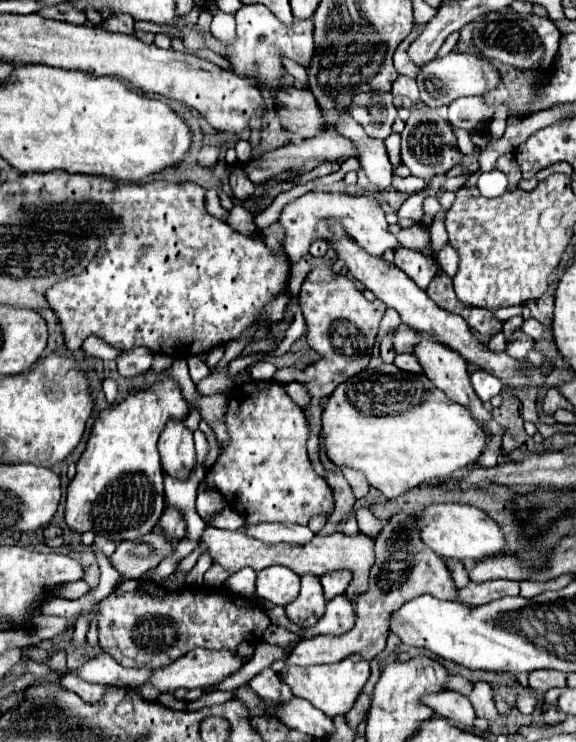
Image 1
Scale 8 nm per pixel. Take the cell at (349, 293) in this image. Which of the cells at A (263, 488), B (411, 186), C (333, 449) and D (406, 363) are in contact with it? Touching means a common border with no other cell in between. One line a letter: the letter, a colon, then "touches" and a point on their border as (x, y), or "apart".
A: touches (308, 439)
B: apart
C: touches (347, 380)
D: apart

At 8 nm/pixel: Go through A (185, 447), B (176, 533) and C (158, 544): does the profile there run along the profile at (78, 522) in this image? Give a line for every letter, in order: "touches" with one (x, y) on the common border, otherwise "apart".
A: touches (158, 439)
B: touches (159, 518)
C: touches (138, 537)

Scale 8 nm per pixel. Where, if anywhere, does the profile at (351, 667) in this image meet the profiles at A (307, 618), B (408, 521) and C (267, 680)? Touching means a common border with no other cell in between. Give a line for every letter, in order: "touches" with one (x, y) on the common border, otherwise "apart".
A: apart
B: touches (331, 662)
C: touches (286, 684)

